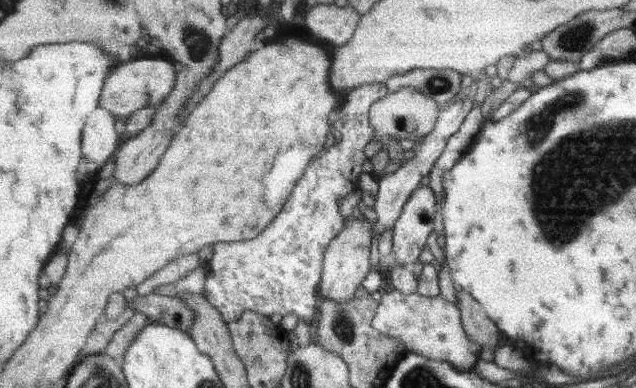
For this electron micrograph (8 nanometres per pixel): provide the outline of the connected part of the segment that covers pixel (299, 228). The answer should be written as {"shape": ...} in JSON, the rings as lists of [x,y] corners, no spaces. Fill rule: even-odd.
{"shape":[[[386,83],[364,84],[355,88],[345,96],[345,101],[332,114],[332,126],[341,134],[341,141],[326,153],[315,158],[310,163],[305,175],[298,180],[296,189],[293,190],[290,199],[282,208],[282,213],[262,232],[262,236],[246,242],[223,242],[212,246],[212,258],[208,263],[210,269],[206,272],[204,296],[221,313],[227,324],[240,320],[246,311],[262,313],[264,316],[280,314],[286,316],[288,312],[294,312],[298,322],[311,325],[316,319],[321,300],[318,295],[325,265],[326,250],[344,229],[344,216],[340,214],[338,200],[343,199],[358,188],[358,176],[364,172],[364,162],[369,160],[366,156],[366,146],[373,141],[375,128],[370,120],[370,111],[374,103],[384,98],[389,93]]]}

